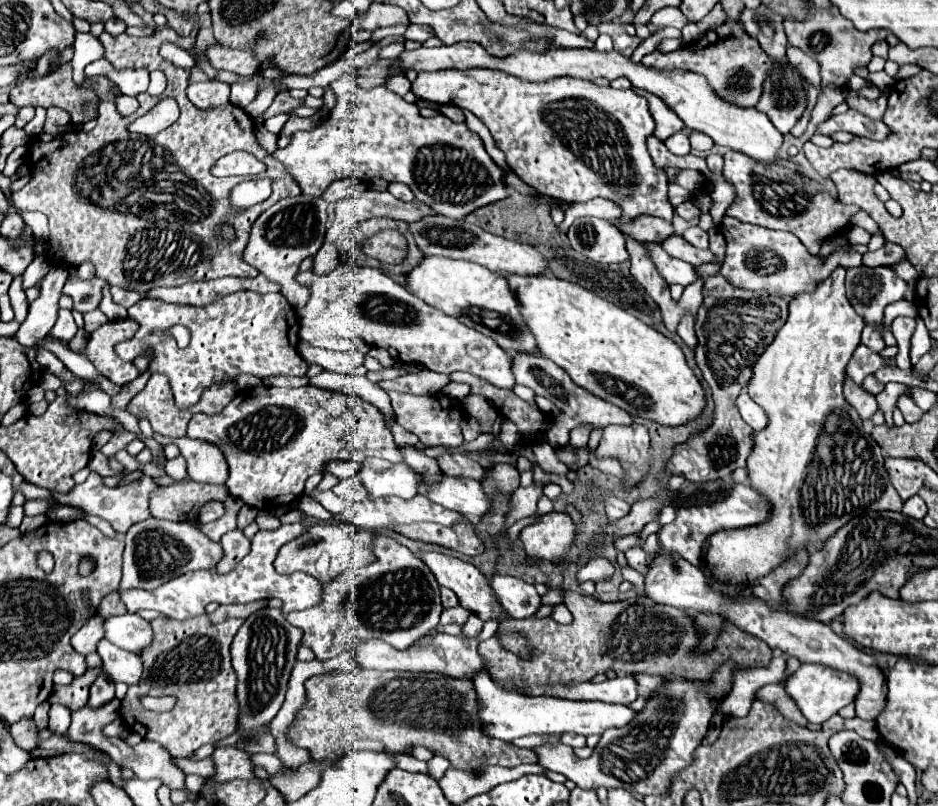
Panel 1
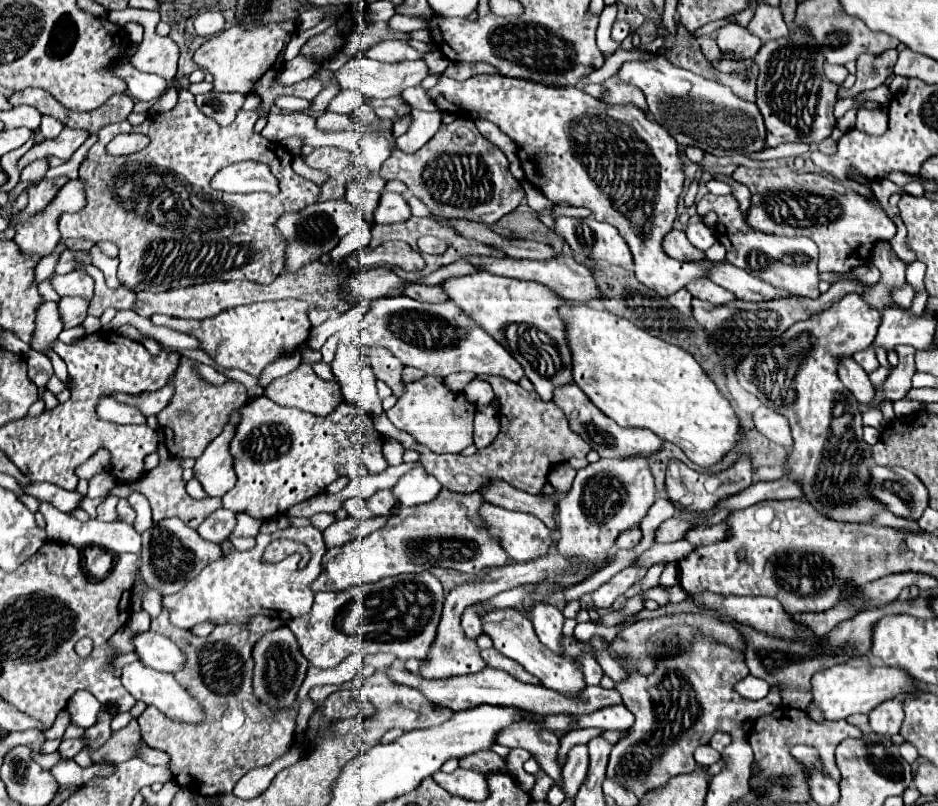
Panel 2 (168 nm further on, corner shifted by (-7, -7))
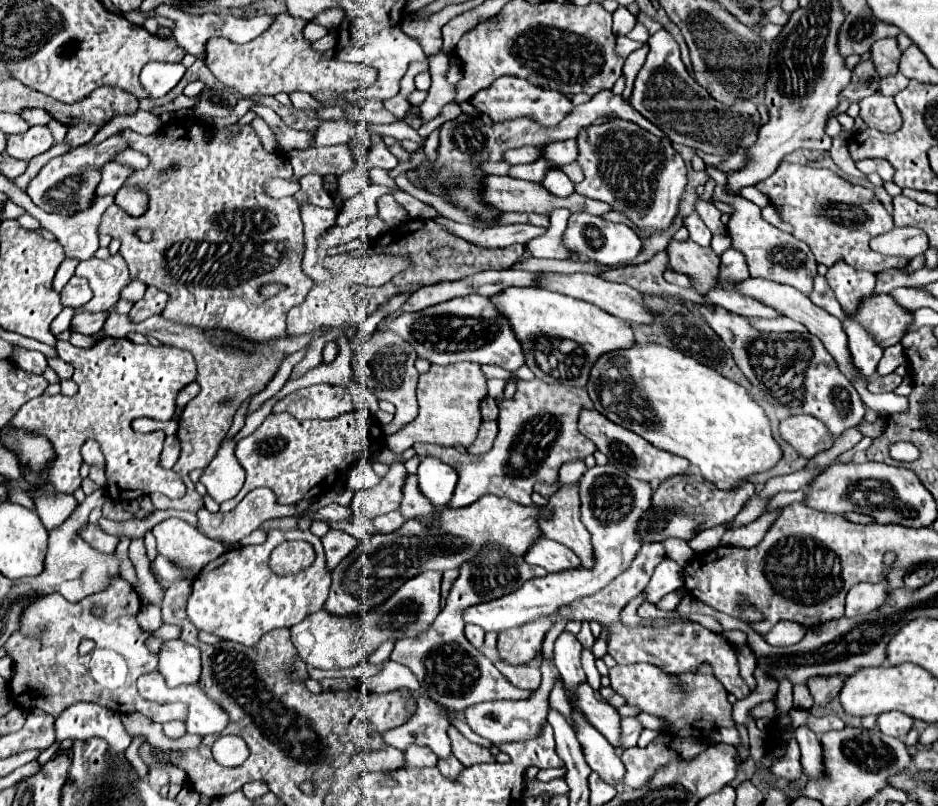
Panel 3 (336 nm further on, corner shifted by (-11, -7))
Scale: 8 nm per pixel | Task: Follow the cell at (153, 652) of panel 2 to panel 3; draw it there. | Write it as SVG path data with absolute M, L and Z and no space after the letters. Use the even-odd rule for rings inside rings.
M179 638L167 640L159 650L157 670L163 674L167 686L197 684L201 674L201 652Z

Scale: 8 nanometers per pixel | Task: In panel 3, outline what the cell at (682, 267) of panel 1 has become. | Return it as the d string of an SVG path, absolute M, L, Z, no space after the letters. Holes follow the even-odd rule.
M715 286L713 290L709 290L709 294L705 294L705 298L707 298L707 302L717 304L733 314L739 314L739 316L759 316L759 318L779 316L777 310L761 304L759 300L753 300L749 296L741 296L735 290L721 288L721 286Z

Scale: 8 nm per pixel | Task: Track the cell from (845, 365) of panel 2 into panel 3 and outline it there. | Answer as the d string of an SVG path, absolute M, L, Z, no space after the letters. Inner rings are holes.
M747 278L747 280L743 280L743 282L737 282L737 284L733 286L733 290L737 290L739 294L757 298L759 302L765 302L767 306L773 306L777 312L781 312L781 314L785 314L785 316L789 316L789 318L801 322L803 326L807 326L807 330L809 330L811 334L815 334L815 336L823 342L823 346L827 348L827 352L835 358L839 370L841 370L851 382L855 382L855 380L861 378L859 370L853 366L853 358L849 358L849 346L847 346L847 338L845 338L845 330L843 330L841 322L839 322L835 316L831 316L829 312L825 312L823 308L815 306L805 294L801 294L799 290L793 290L791 286L785 286L785 284L779 284L779 282L761 280L761 278Z

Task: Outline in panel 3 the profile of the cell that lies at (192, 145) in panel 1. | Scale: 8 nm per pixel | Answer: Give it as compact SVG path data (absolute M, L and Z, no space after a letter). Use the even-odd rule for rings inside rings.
M185 122L175 124L175 130L185 128L185 136L173 138L169 134L169 124L163 126L157 134L141 136L129 128L121 130L121 138L129 140L129 148L145 154L149 158L149 166L143 170L135 170L123 188L141 188L149 198L149 208L143 216L135 218L127 214L117 204L111 204L99 224L99 234L109 234L111 238L121 240L121 254L129 266L131 280L141 280L147 286L157 286L159 290L169 294L169 304L163 310L163 318L195 328L221 328L235 334L241 334L247 340L267 342L279 338L287 332L287 312L301 304L309 290L313 288L313 280L303 272L301 260L305 252L303 242L303 222L301 222L301 206L303 204L319 204L333 206L333 198L327 190L323 190L323 182L319 174L307 174L299 178L299 192L287 198L271 198L265 194L263 184L271 178L293 178L293 168L283 152L267 152L253 132L251 126L243 126L237 134L223 138L223 126L207 126L203 122ZM149 228L153 238L149 242L139 240L137 230ZM265 282L281 282L285 290L273 296L271 300L263 300L257 294L257 288Z

